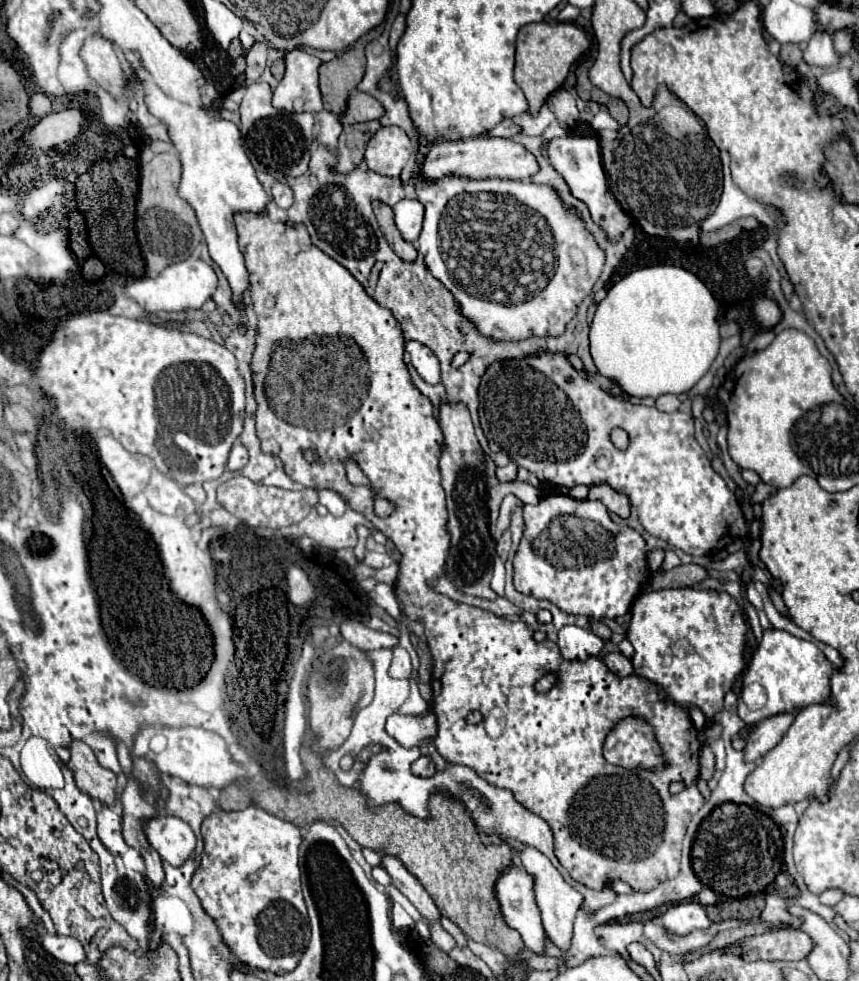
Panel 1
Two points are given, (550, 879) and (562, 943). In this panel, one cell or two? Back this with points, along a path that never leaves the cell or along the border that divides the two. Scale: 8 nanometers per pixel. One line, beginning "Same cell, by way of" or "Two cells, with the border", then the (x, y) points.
Same cell, by way of (552, 931)

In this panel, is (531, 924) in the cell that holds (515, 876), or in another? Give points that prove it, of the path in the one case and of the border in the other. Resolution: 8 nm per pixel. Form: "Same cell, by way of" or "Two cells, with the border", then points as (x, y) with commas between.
Same cell, by way of (524, 888)

